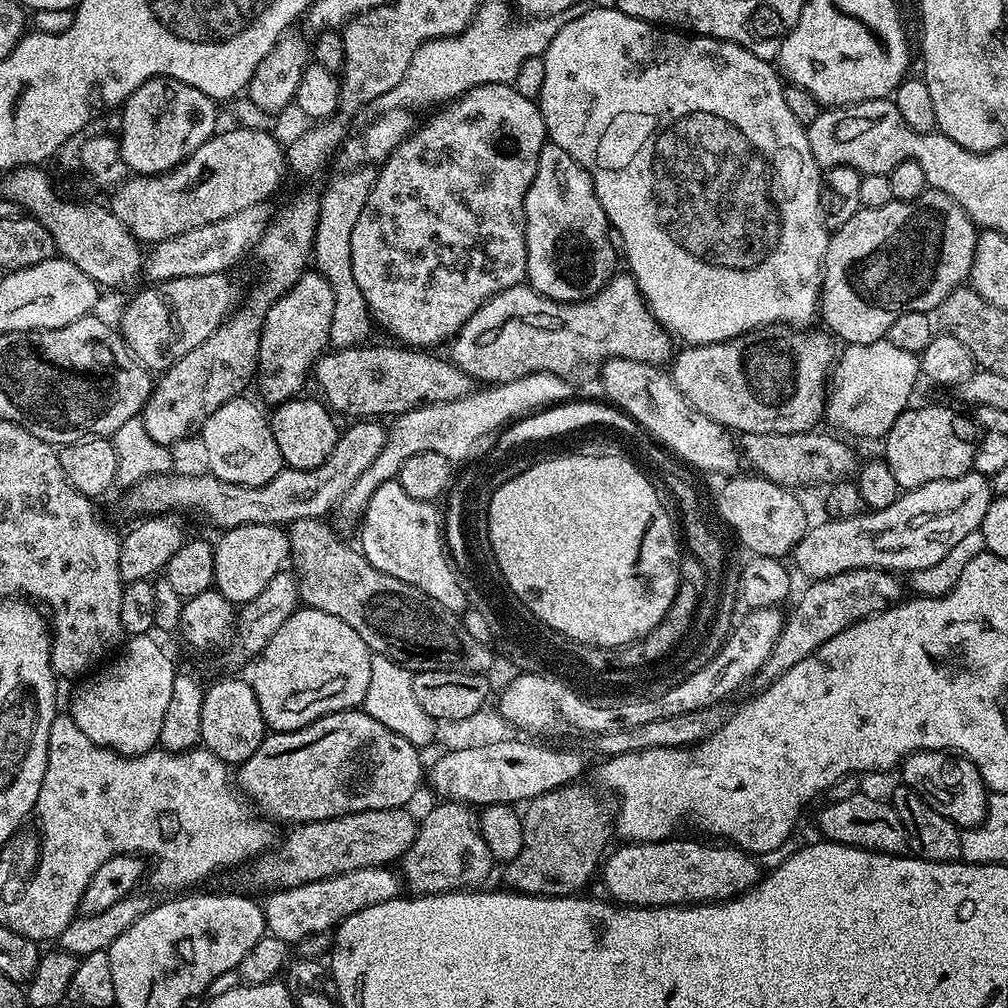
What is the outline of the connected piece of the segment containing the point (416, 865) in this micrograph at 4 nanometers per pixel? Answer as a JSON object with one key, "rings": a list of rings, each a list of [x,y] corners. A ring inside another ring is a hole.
{"rings":[[[454,800],[436,803],[440,804],[434,805],[424,820],[422,816],[410,850],[399,861],[403,883],[409,893],[418,896],[479,889],[483,885],[480,883],[491,874],[494,861],[490,846],[486,846],[480,833],[477,813],[469,805]]]}

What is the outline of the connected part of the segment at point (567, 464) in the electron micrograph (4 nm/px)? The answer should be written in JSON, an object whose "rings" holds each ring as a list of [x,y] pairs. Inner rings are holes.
{"rings":[[[556,455],[555,466],[542,466],[539,462],[521,474],[520,480],[509,478],[504,485],[498,486],[488,508],[489,536],[493,544],[494,557],[498,560],[502,574],[514,595],[530,600],[530,610],[546,625],[560,632],[571,640],[587,646],[598,648],[617,648],[619,644],[630,644],[641,640],[650,630],[660,628],[664,618],[669,615],[670,606],[674,602],[682,579],[680,560],[682,544],[678,539],[678,528],[668,517],[660,496],[654,489],[648,488],[644,480],[636,473],[633,466],[622,466],[622,460],[561,460]]]}

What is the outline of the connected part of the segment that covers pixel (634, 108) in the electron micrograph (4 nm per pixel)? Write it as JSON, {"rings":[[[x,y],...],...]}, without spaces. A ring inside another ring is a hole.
{"rings":[[[592,6],[586,14],[582,14],[582,18],[566,22],[566,26],[554,34],[554,42],[550,42],[544,51],[542,63],[544,77],[540,80],[538,103],[548,131],[547,139],[562,146],[562,150],[566,150],[574,162],[591,174],[598,202],[602,202],[602,210],[618,237],[623,259],[624,256],[628,259],[627,271],[636,280],[638,290],[652,311],[652,317],[667,332],[677,341],[684,340],[680,342],[685,345],[699,346],[726,342],[735,336],[753,332],[755,328],[764,328],[767,324],[808,326],[812,319],[817,319],[824,255],[830,235],[820,205],[822,169],[810,150],[805,125],[800,124],[786,106],[781,73],[769,61],[750,54],[750,50],[729,40],[665,30],[647,20],[634,18],[617,7]]]}

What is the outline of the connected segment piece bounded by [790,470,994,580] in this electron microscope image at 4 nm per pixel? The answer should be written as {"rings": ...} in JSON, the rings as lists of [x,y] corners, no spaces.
{"rings":[[[975,470],[958,478],[926,482],[917,488],[907,489],[894,503],[877,512],[868,510],[863,514],[828,518],[825,519],[825,524],[820,524],[817,528],[816,525],[809,527],[802,542],[798,542],[798,546],[791,552],[790,560],[794,568],[796,563],[797,573],[800,571],[802,575],[812,580],[825,580],[846,570],[859,568],[883,568],[897,574],[911,574],[926,566],[934,566],[934,562],[942,559],[961,538],[966,538],[966,534],[979,532],[980,523],[982,518],[986,518],[986,510],[990,510],[992,499],[994,499],[993,481]]]}

